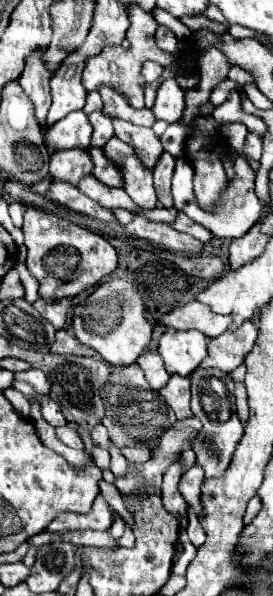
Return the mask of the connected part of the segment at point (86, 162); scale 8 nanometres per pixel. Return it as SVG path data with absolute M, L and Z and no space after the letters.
M67 149L67 151L55 151L51 155L49 173L53 179L67 179L69 183L77 185L77 179L81 175L89 175L91 169L93 163L87 149Z

